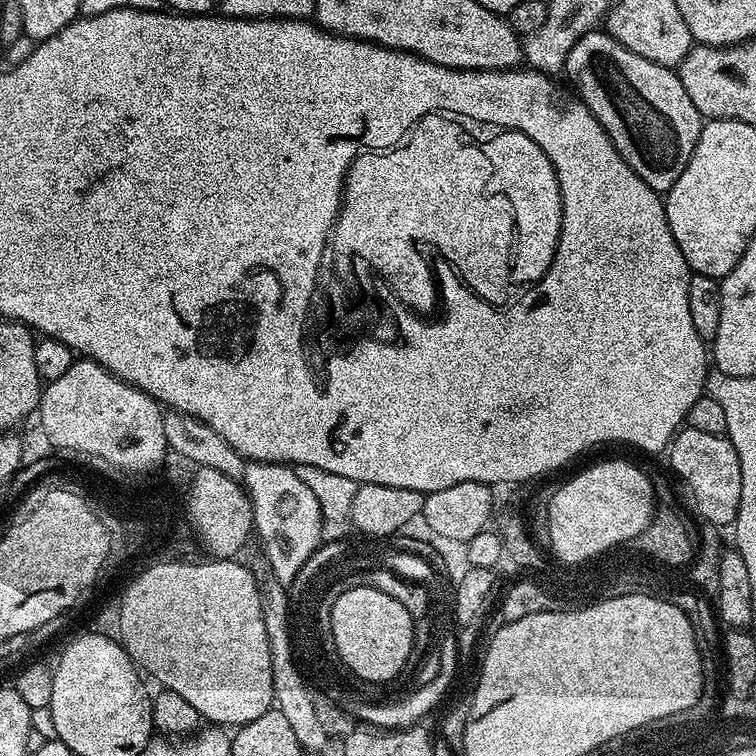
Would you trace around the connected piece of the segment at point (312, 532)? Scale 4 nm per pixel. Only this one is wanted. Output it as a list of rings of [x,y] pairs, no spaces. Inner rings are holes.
[[[245,463],[242,483],[252,500],[254,532],[257,537],[260,535],[266,566],[276,581],[291,585],[303,564],[322,544],[320,535],[326,528],[326,521],[320,514],[318,501],[313,491],[298,478],[295,467],[286,464]]]

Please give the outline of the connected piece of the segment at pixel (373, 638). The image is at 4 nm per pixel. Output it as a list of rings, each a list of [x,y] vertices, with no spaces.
[[[360,588],[347,590],[334,602],[332,612],[332,634],[334,646],[349,667],[357,681],[369,680],[372,684],[384,684],[396,679],[404,663],[410,658],[412,651],[412,615],[402,606],[402,602],[394,602],[390,594],[382,594],[382,590]]]

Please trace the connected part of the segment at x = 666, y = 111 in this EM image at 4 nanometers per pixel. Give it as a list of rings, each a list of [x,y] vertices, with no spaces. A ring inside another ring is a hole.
[[[593,30],[586,33],[578,42],[574,42],[574,50],[566,58],[563,75],[573,84],[575,95],[598,118],[604,133],[614,142],[618,154],[650,186],[655,192],[666,194],[678,182],[678,174],[686,170],[686,162],[694,154],[694,146],[700,137],[702,117],[699,110],[690,102],[690,94],[686,94],[686,86],[682,86],[679,75],[673,69],[662,66],[658,62],[650,62],[630,50],[626,50],[618,41],[609,36],[607,31]]]

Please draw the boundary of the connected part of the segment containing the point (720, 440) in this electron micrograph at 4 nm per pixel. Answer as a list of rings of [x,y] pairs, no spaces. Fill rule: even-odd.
[[[681,427],[666,449],[667,456],[677,478],[688,487],[701,521],[717,526],[735,525],[738,502],[742,502],[742,466],[738,466],[738,450],[734,450],[727,435],[705,434],[702,430]]]

